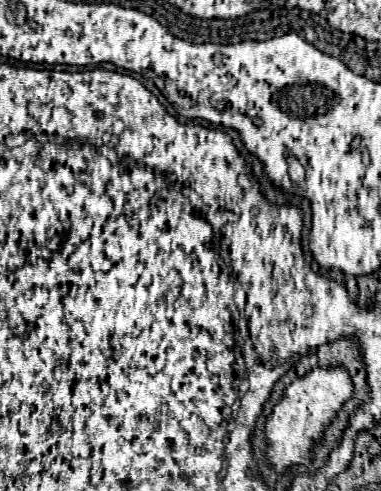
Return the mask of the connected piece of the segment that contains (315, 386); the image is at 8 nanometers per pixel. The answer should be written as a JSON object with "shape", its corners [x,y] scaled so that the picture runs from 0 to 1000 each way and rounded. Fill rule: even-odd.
{"shape":[[[824,752],[803,768],[772,776],[698,857],[698,890],[709,902],[703,935],[714,951],[724,959],[751,959],[761,947],[808,943],[819,902],[845,886],[898,821],[924,809],[924,796],[919,764],[903,752]]]}

